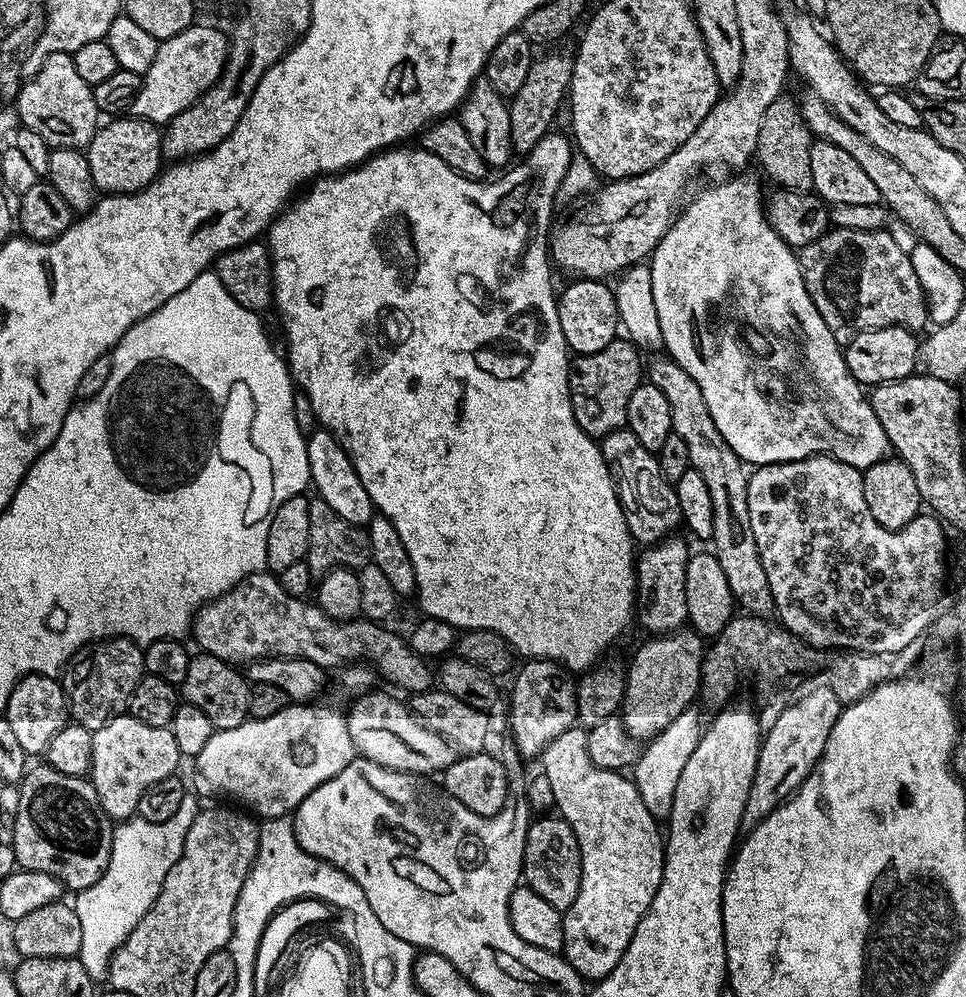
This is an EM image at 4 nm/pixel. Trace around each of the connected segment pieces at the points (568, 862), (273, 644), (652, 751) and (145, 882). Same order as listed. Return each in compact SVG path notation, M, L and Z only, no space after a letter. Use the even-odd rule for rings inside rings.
M559 815L544 816L541 820L533 819L528 825L526 846L524 847L524 870L522 880L527 887L534 890L541 898L546 898L550 906L566 910L578 898L578 886L582 882L582 862L580 861L580 847L578 838L574 838L574 830Z
M267 571L256 572L247 576L241 584L236 584L226 594L216 600L210 600L199 612L196 613L191 625L191 639L196 639L196 644L201 653L217 656L220 660L237 662L251 662L270 656L297 656L314 662L319 668L331 670L339 669L353 662L367 662L377 673L380 672L392 684L405 688L408 694L429 691L434 684L434 672L427 668L425 657L419 656L410 647L403 635L395 636L384 629L385 625L363 618L355 620L335 620L320 609L320 605L309 602L307 599L291 596L282 590L279 579Z
M697 707L687 708L674 718L665 730L653 736L643 747L639 759L632 768L632 781L638 789L642 800L646 802L646 808L650 810L657 820L667 819L673 806L674 789L678 786L679 775L686 766L687 759L694 754L694 749L700 741L704 729L703 719Z
M185 794L182 806L178 806L174 818L167 822L146 822L135 815L131 820L117 823L112 834L110 862L102 878L98 878L94 886L75 893L74 907L78 923L82 925L82 946L78 958L82 966L86 966L86 974L90 974L92 981L107 981L113 954L146 914L150 890L159 888L170 866L178 862L186 842L186 830L190 830L190 822L194 822L198 811L196 802L195 795Z

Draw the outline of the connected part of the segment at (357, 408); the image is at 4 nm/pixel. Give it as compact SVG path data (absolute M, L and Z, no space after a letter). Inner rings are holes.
M556 130L549 131L548 135L534 146L534 150L527 152L521 159L524 160L521 164L513 163L501 175L505 175L501 180L489 179L487 182L466 178L461 172L455 172L453 168L446 166L446 162L442 162L442 158L438 158L434 153L419 146L413 146L413 148L408 148L412 146L397 146L378 152L363 164L357 164L356 167L349 168L346 172L325 174L319 177L309 187L313 188L300 201L297 199L295 202L289 203L288 207L272 221L272 226L266 233L266 245L271 253L271 287L274 308L280 311L280 316L284 319L284 340L288 343L288 352L286 351L288 371L292 374L295 387L302 393L303 399L304 396L308 399L313 414L320 419L319 427L331 432L332 437L348 451L348 457L354 470L358 470L358 478L362 478L362 486L366 486L366 494L370 494L373 509L390 522L394 522L394 530L398 530L398 538L402 538L402 546L406 546L406 554L410 554L410 562L414 562L414 574L416 575L414 596L415 599L420 599L423 615L451 624L457 630L493 632L501 636L508 643L509 648L515 650L519 655L521 652L524 658L553 660L567 669L569 673L583 674L593 667L601 659L599 656L627 630L628 623L633 623L636 607L636 560L634 552L632 556L634 541L626 526L624 511L620 509L620 497L616 495L616 482L612 478L612 472L608 468L608 463L604 461L599 443L593 437L587 436L582 430L582 426L578 426L570 402L570 390L568 389L570 349L562 334L562 324L558 322L558 306L556 305L558 296L554 288L552 292L554 268L550 263L550 229L554 224L552 207L555 206L556 200L558 201L560 196L562 178L566 176L566 170L574 159L573 143L567 135L564 136L559 136Z

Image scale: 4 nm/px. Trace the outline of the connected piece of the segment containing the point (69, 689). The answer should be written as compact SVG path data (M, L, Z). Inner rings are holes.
M109 638L79 648L62 672L71 719L95 730L106 726L106 722L116 716L125 715L134 694L134 686L138 686L145 674L144 653L135 640Z

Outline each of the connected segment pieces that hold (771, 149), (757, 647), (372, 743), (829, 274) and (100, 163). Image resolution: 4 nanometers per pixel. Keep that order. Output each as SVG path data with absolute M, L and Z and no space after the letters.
M781 94L776 101L770 103L763 115L754 160L757 165L760 163L761 170L776 183L773 185L793 192L806 192L812 188L810 150L813 143L813 134L802 118L799 103L795 99L787 100L787 95Z
M747 614L733 615L731 622L711 641L710 647L702 657L699 695L708 704L724 706L729 703L736 683L743 676L752 676L756 683L756 704L754 711L761 729L767 730L778 722L778 714L790 703L788 691L799 680L807 676L829 676L830 687L841 702L847 706L861 700L870 690L891 680L908 675L922 659L920 640L910 642L897 652L850 652L815 648L800 640L783 626L758 616Z
M369 690L357 695L352 704L352 709L347 709L348 729L350 738L354 742L357 753L365 760L372 760L380 764L383 768L393 768L396 772L411 772L413 774L440 774L444 769L449 768L458 758L457 749L446 743L442 737L434 730L427 728L418 717L416 717L411 707L400 700L395 700L388 692L376 692Z
M833 227L814 242L799 249L798 255L806 290L814 306L818 306L822 322L826 322L830 334L834 334L834 338L841 346L847 346L858 333L866 330L898 326L919 333L920 327L929 323L928 302L918 282L918 274L914 274L911 255L888 233L888 230L871 232Z
M131 114L112 118L108 125L97 127L94 138L88 143L86 155L95 187L104 194L140 192L152 183L162 171L162 132L149 120Z

